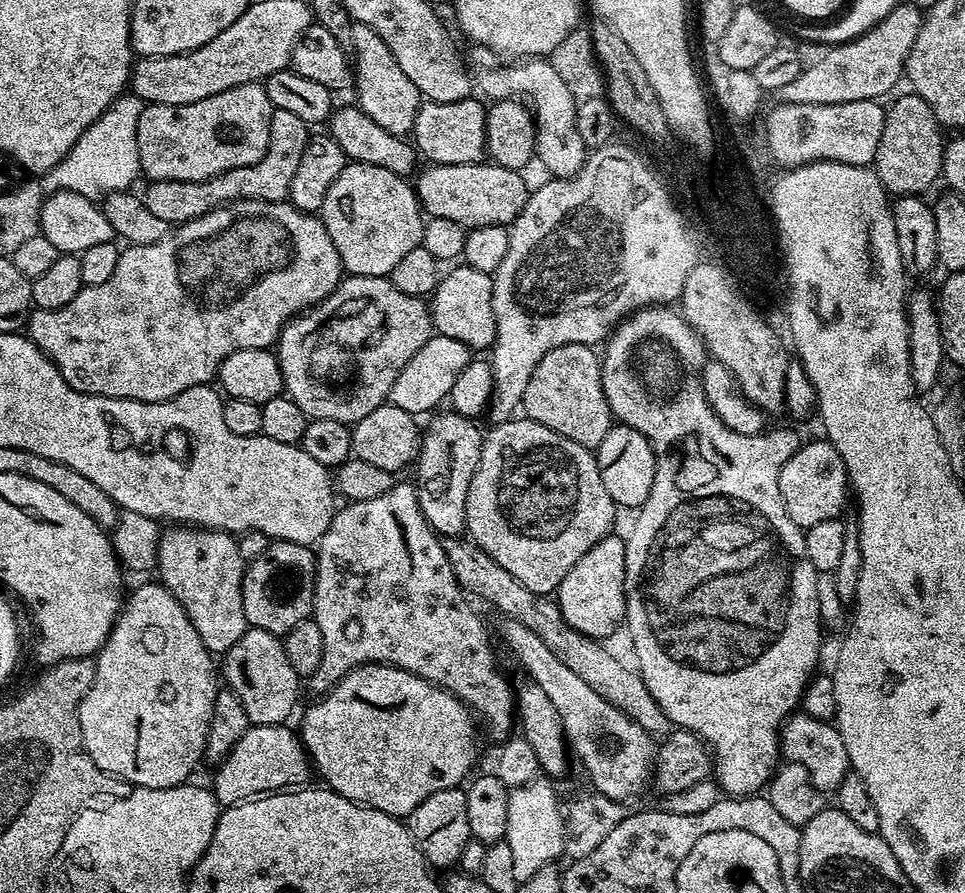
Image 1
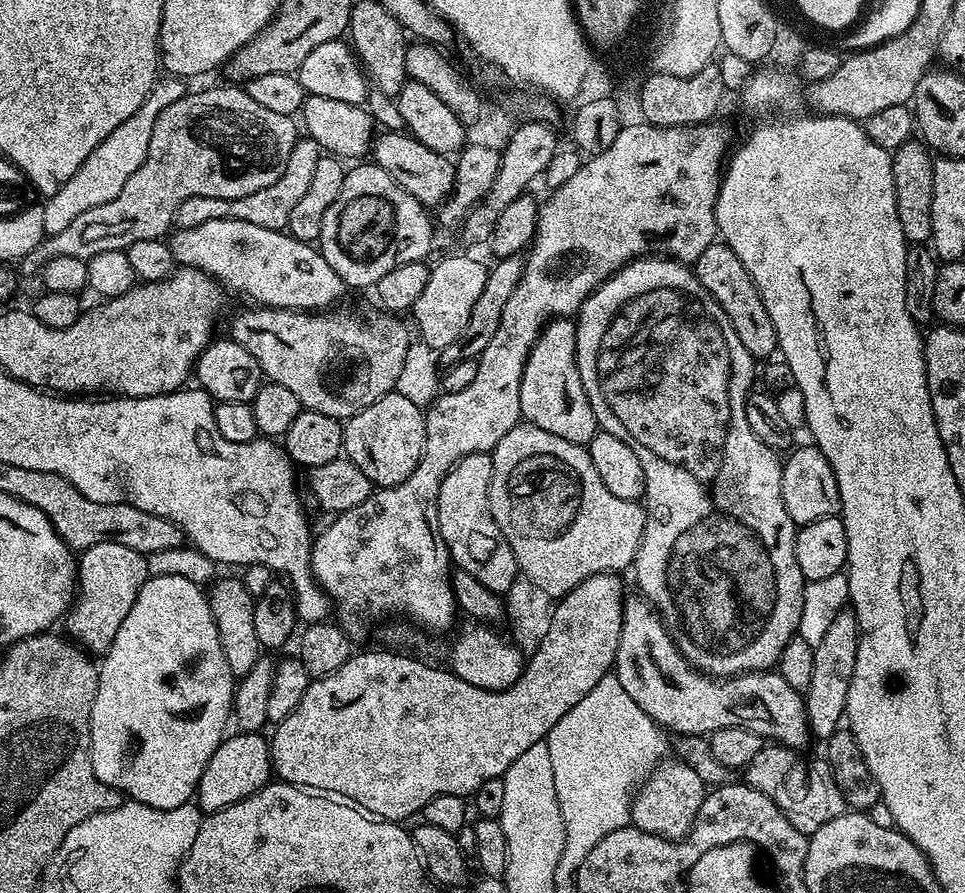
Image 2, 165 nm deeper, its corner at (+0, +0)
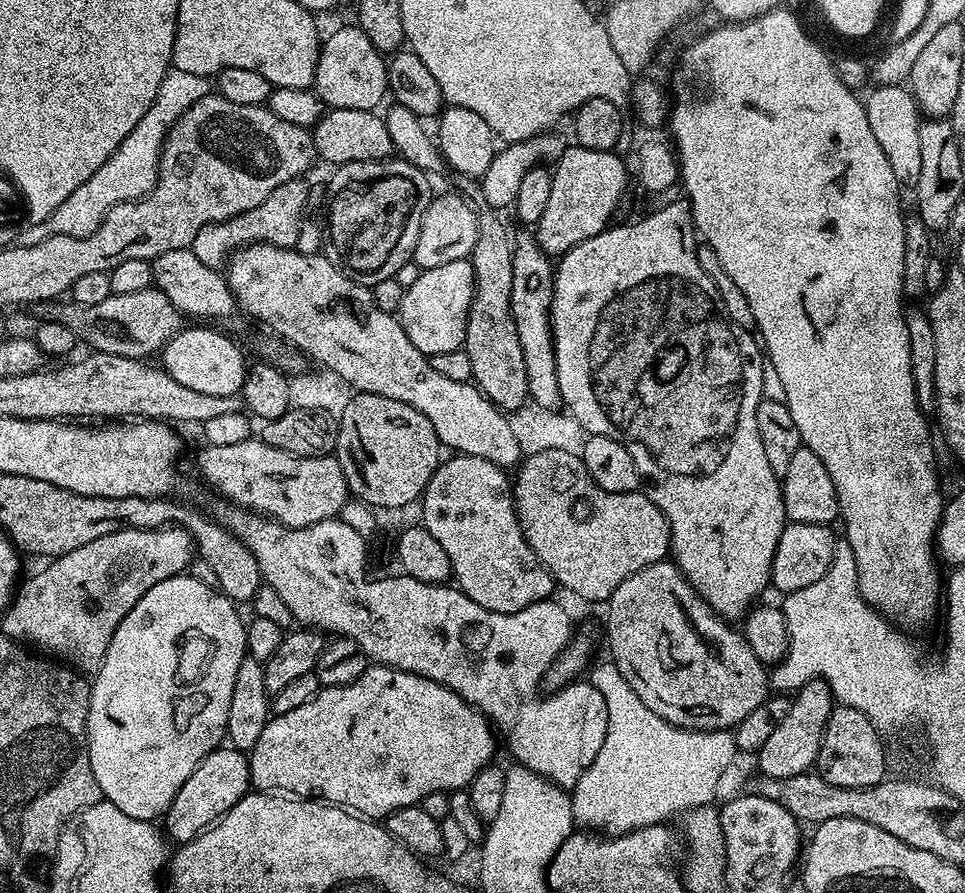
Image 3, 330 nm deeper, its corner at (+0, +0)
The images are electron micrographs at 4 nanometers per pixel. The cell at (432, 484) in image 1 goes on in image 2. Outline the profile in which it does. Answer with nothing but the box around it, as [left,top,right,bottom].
[436,452,518,594]

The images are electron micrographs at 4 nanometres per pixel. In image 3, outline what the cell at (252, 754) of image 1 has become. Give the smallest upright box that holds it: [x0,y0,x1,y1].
[162,746,249,845]

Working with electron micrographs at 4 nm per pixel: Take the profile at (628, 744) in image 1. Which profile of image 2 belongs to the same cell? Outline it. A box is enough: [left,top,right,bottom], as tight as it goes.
[631,759,706,840]

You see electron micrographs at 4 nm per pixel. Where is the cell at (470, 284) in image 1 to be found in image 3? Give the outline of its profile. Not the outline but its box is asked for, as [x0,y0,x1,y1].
[398,259,475,356]

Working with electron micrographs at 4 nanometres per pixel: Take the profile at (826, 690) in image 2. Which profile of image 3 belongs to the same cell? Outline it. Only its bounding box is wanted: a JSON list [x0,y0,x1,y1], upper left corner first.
[754,680,833,778]

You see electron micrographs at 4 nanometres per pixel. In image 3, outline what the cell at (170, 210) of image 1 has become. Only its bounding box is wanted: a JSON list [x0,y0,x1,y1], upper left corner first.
[192,178,308,269]

